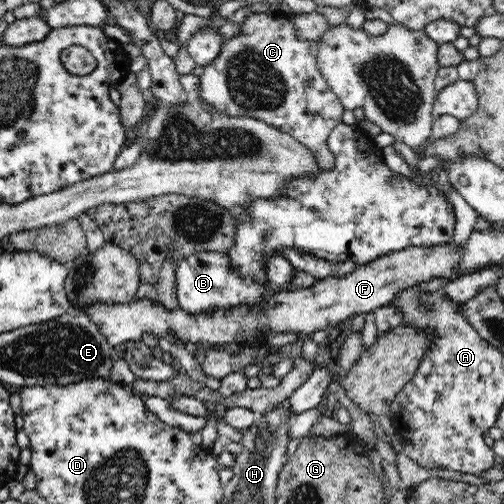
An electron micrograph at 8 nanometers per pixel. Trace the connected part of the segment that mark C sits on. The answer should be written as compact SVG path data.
M252 11L241 22L238 32L221 44L218 56L203 68L198 79L197 94L193 97L224 116L255 118L290 134L303 145L314 149L318 163L324 170L330 170L335 165L335 156L329 151L327 140L330 131L341 123L344 108L318 69L318 50L320 41L300 37L292 20Z

